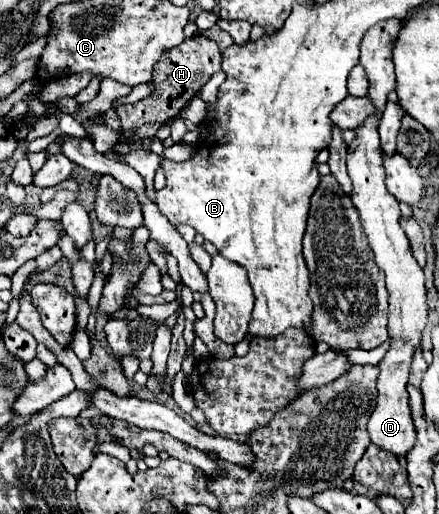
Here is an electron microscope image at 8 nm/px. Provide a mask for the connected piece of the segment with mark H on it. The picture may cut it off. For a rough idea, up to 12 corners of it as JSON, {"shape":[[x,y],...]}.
{"shape":[[187,37],[153,69],[153,97],[117,109],[121,127],[165,125],[221,69],[217,43]]}

